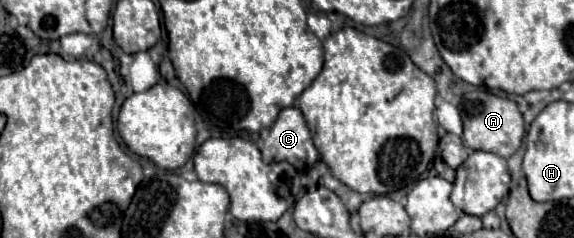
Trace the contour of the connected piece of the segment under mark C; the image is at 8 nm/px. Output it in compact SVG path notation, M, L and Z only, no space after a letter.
M297 107L281 109L277 121L260 132L258 142L266 163L287 161L297 171L305 171L319 161L309 127Z

